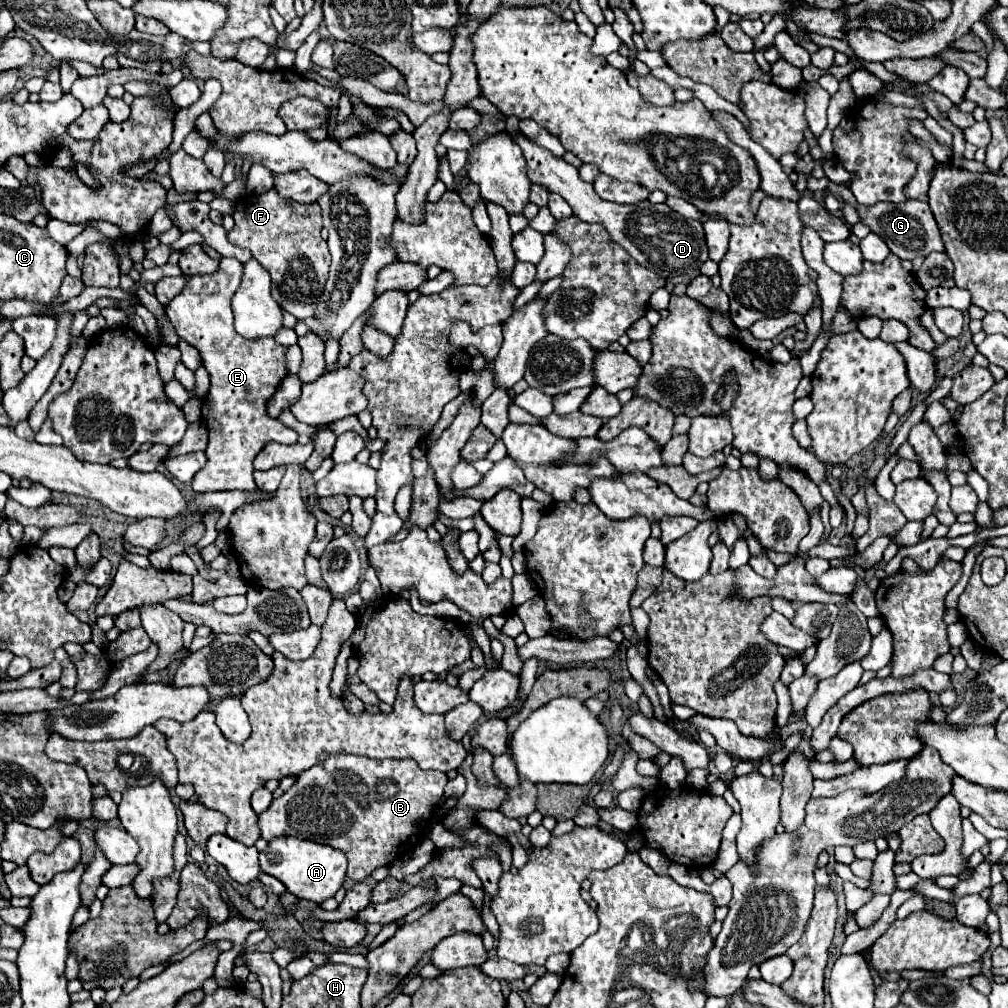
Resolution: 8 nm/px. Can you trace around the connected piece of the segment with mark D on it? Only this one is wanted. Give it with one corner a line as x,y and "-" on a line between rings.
519,134
513,140
523,150
527,170
541,176
541,178
531,178
531,182
549,188
549,192
561,194
573,208
575,216
581,218
583,222
601,224
609,232
609,240
621,246
639,266
645,266
655,274
661,274
661,278
671,278
671,276
683,276
683,274
689,274
691,270
697,270
709,258
701,222
689,222
687,218
681,218
677,212
669,210
667,204
651,204
649,200
637,202
637,206
621,206
621,204
605,202
595,192
593,184
581,180
575,166
567,164
563,158
555,158
549,150
531,144
523,134

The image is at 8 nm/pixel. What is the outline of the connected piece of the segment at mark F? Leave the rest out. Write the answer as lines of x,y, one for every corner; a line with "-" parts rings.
269,190
237,200
233,220
235,228
227,234
229,242
249,248
253,258
265,266
273,280
273,298
277,304
297,320
309,318
317,308
317,298
325,286
331,262
327,242
321,238
323,224
319,204
299,204
281,198
277,190

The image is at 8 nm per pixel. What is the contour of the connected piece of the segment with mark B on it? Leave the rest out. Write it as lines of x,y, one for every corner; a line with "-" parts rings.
329,754
323,762
303,770
295,784
259,816
257,824
265,840
277,836
295,836
327,844
345,852
349,860
347,876
355,882
365,880
375,868
397,860
399,850
409,842
415,846
425,836
433,820
433,806
441,798
447,784
447,774
435,770
421,770
413,760
373,760
357,754

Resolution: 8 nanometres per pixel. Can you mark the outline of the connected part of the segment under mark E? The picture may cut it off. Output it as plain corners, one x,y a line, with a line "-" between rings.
221,258
219,270
205,276
189,276
187,286
181,290
179,296
175,296
167,306
165,312
175,326
175,332
181,340
195,346
201,354
203,366
209,372
211,378
211,390
203,400
201,406
201,420
209,428
209,446
205,450
209,462
193,476
193,492
219,492
219,490
259,490
253,480
253,460
261,452
261,448
267,442
279,442
281,444
297,444
297,432
281,424
279,420
271,418
267,414
267,400
273,396
275,388
281,384
281,380
287,376
285,368
285,346
277,344
273,338
257,338
247,340
237,334
233,328
233,312
231,312
231,298
241,282
241,262
235,258

